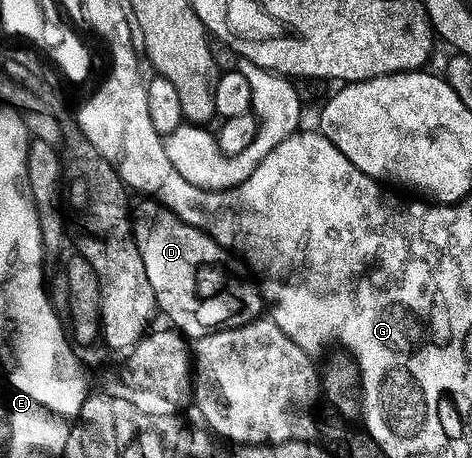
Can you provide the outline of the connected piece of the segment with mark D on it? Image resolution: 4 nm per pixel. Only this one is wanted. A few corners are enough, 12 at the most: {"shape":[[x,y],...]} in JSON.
{"shape":[[153,201],[132,230],[159,312],[197,341],[263,318],[249,266]]}

